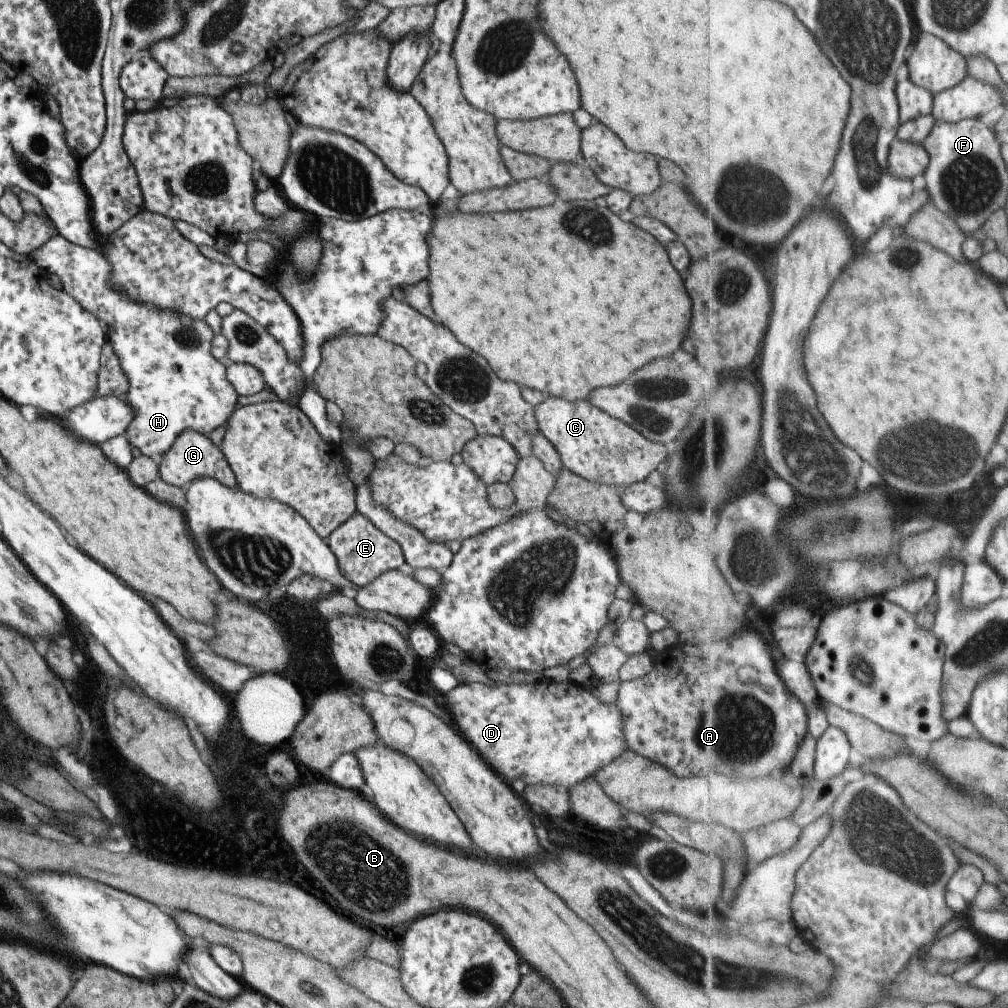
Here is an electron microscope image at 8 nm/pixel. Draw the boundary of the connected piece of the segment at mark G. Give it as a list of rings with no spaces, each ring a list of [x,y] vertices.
[[[183,430],[181,434],[177,434],[173,444],[161,454],[157,468],[161,480],[171,486],[177,486],[177,488],[185,489],[193,478],[199,478],[199,476],[213,478],[213,480],[221,482],[223,486],[236,486],[234,474],[231,472],[225,456],[221,454],[220,448],[215,446],[205,434],[199,434],[197,430]]]

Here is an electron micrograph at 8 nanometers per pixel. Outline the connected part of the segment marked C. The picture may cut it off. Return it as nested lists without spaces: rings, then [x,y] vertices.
[[[547,396],[534,406],[534,418],[539,433],[559,454],[561,467],[589,482],[626,487],[643,481],[667,456],[665,445],[647,440],[586,400],[566,402],[563,398]]]

